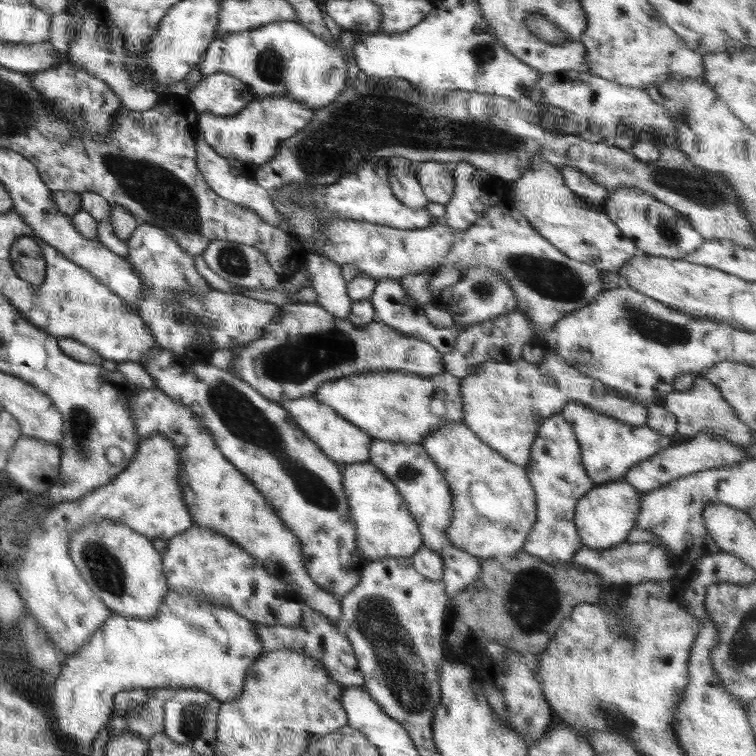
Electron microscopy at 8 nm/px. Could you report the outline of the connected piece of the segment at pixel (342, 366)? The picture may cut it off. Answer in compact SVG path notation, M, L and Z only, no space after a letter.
M290 304L281 307L278 321L264 327L264 335L246 346L239 347L234 359L232 374L263 397L270 400L296 400L312 397L312 394L327 381L342 379L375 371L404 371L418 375L434 376L444 372L443 354L424 340L403 334L395 328L380 324L377 320L364 327L353 326L347 319L330 315L318 304Z

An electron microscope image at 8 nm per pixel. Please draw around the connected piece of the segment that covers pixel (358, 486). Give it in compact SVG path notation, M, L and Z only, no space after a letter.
M368 461L348 464L343 466L342 475L348 507L356 523L356 551L360 551L360 562L364 566L384 557L411 557L423 547L420 529L408 511L404 497L379 468Z

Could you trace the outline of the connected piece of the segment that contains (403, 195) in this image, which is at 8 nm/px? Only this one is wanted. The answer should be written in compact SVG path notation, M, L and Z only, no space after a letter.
M390 157L388 159L388 182L400 203L404 203L414 210L423 210L429 200L416 177L416 168L418 168L418 161Z

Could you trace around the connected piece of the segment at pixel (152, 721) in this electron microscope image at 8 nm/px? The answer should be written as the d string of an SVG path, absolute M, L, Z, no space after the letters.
M146 688L148 700L142 706L140 712L128 712L119 715L118 718L111 718L108 722L108 738L112 739L124 732L132 732L144 739L149 739L154 733L164 728L164 701L160 700L156 690L161 688Z

